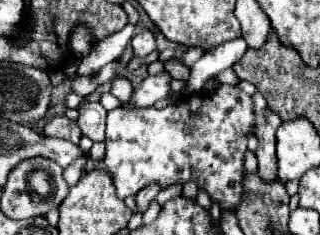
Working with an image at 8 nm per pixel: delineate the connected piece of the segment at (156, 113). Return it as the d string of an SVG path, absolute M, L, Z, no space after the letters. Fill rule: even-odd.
M222 84L216 92L208 92L206 96L188 96L176 106L166 106L162 110L152 108L116 108L108 112L106 120L106 156L104 164L116 184L118 198L126 198L136 194L140 188L158 182L162 186L188 182L190 178L198 180L198 186L204 186L210 198L218 200L222 208L236 208L242 198L242 174L244 174L244 152L246 152L246 134L254 128L252 114L252 98L238 90L236 86Z

